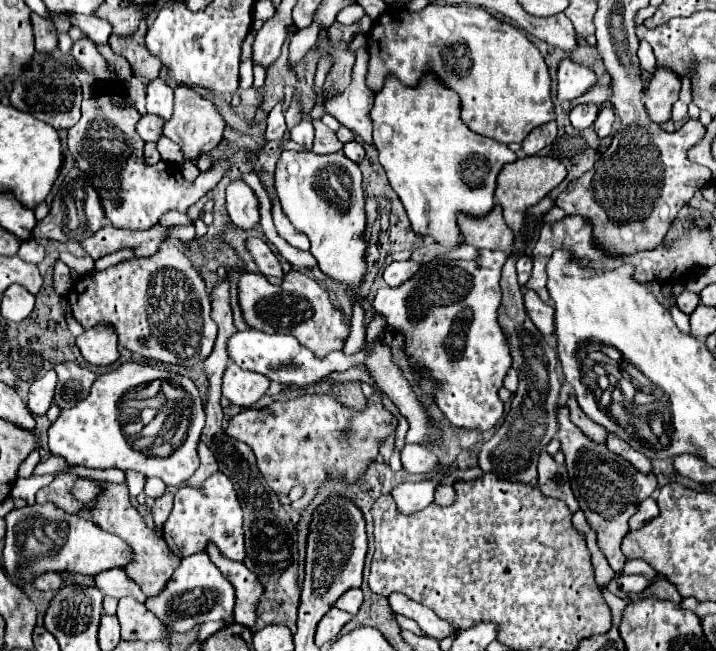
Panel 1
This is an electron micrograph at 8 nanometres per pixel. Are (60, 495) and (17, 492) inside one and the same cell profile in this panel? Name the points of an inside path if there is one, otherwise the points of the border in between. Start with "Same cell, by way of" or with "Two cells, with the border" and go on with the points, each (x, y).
Two cells, with the border (36, 503), (37, 492), (51, 484), (63, 472)

